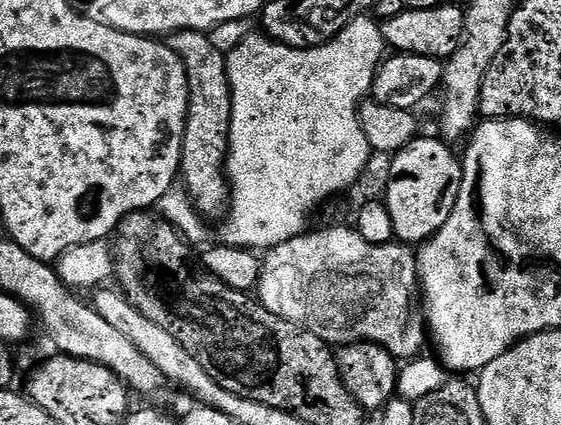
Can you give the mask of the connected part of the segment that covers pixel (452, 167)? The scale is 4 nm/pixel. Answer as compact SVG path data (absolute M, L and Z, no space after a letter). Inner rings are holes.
M419 136L399 153L393 154L391 160L394 162L390 165L390 178L386 181L384 204L391 217L393 236L402 243L429 241L456 212L463 192L461 163L454 158L450 150L453 148L445 140L435 137Z

